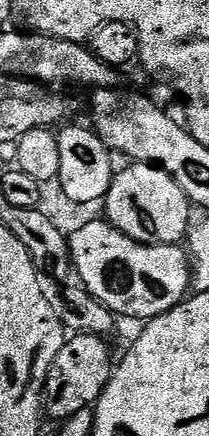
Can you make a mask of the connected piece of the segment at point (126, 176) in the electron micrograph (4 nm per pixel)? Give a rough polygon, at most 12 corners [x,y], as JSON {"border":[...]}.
{"border":[[157,165],[115,174],[105,218],[138,243],[181,244],[192,204]]}

